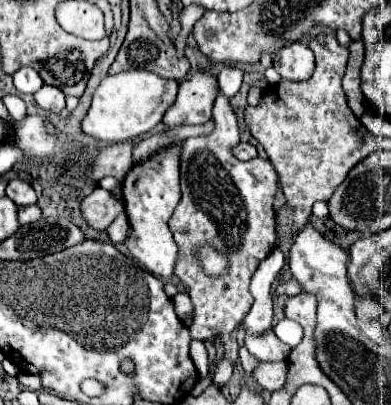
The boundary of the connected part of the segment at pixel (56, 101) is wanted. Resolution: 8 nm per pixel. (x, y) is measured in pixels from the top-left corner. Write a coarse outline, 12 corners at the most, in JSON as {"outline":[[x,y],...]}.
{"outline":[[43,85],[33,97],[39,109],[57,115],[65,109],[61,89]]}

